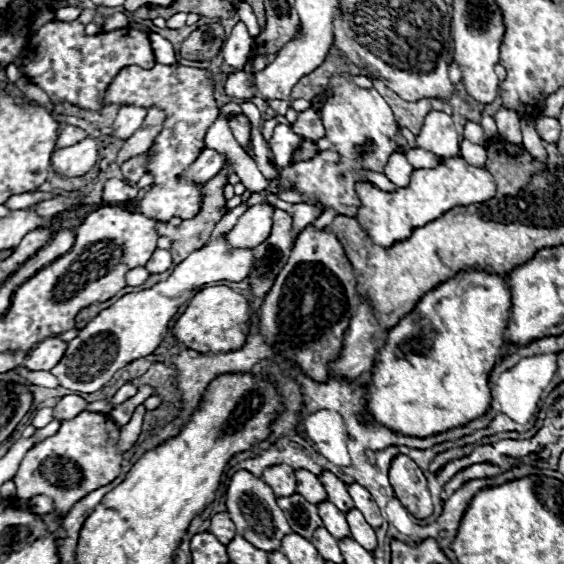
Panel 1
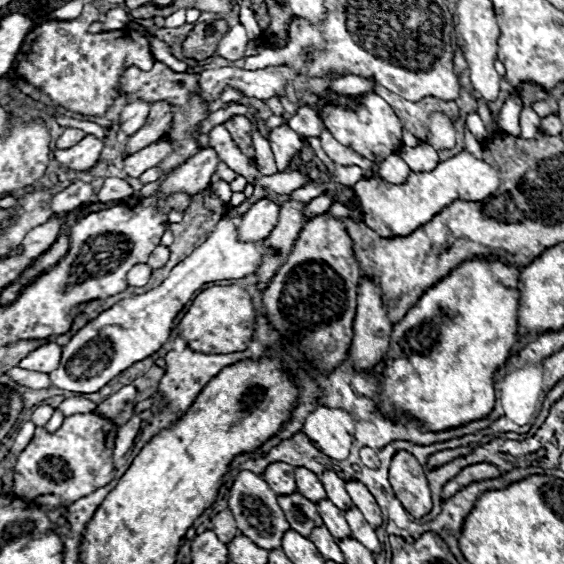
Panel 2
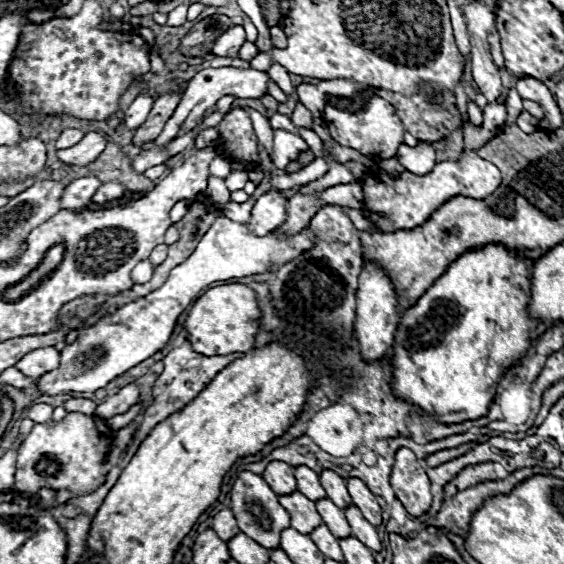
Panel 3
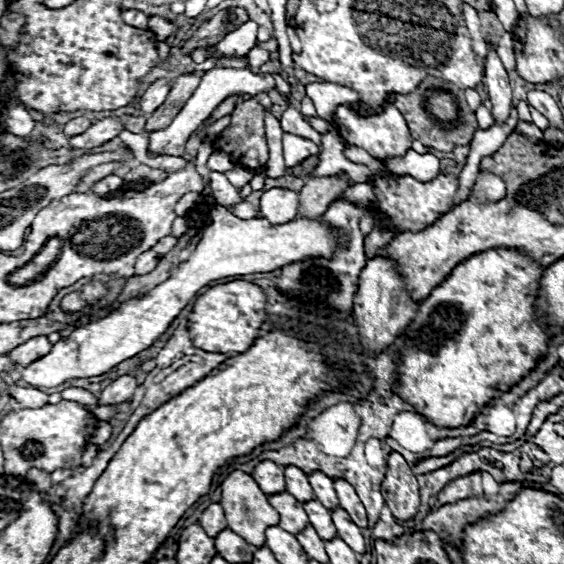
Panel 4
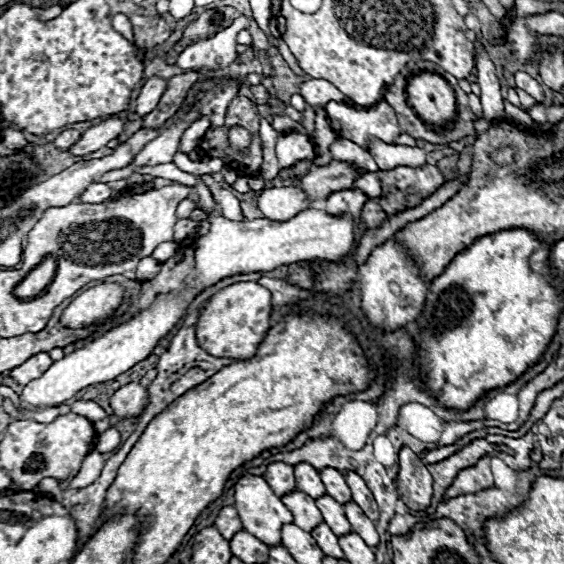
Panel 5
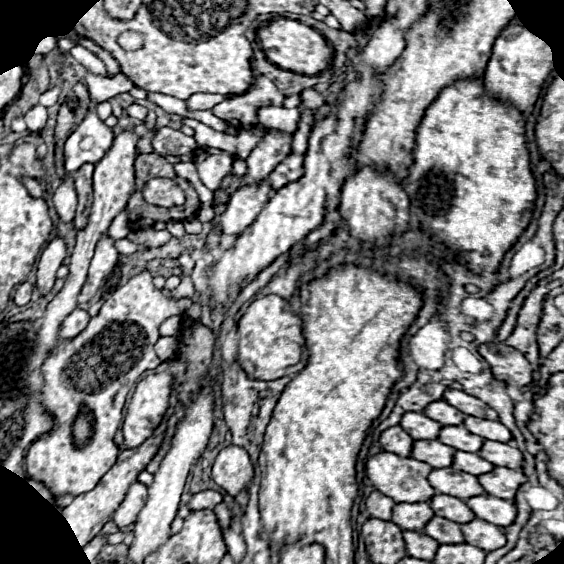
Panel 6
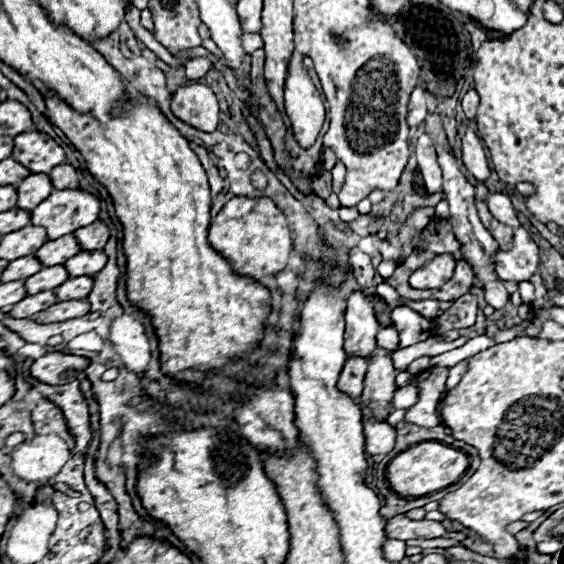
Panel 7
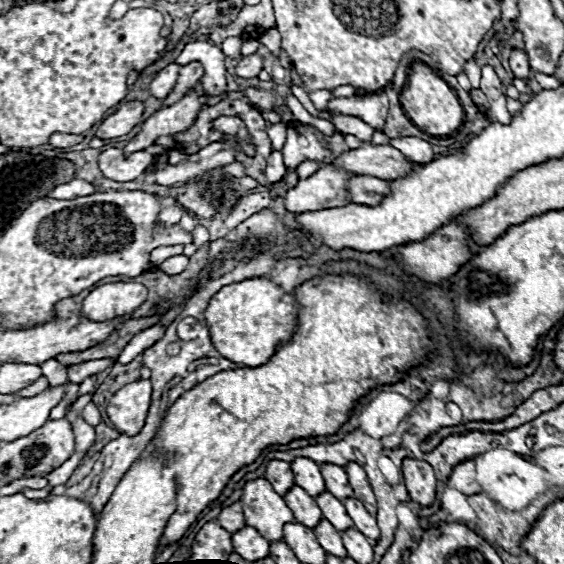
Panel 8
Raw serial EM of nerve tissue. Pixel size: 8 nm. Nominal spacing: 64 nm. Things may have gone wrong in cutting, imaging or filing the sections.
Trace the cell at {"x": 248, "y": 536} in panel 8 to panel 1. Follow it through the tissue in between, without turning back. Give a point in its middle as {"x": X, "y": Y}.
{"x": 241, "y": 552}

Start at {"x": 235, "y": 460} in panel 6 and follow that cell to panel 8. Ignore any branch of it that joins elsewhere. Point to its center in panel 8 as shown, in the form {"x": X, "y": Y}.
{"x": 127, "y": 410}

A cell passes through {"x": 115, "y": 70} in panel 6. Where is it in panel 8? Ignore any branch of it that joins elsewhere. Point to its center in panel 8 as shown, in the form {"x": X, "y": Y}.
{"x": 252, "y": 20}

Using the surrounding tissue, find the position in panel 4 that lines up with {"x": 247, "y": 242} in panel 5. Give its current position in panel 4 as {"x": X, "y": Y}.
{"x": 249, "y": 240}

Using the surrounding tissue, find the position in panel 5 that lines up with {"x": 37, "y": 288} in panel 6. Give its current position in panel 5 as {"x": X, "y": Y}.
{"x": 81, "y": 142}

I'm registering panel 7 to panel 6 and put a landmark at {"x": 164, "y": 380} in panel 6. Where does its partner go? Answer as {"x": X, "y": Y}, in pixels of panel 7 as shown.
{"x": 307, "y": 131}

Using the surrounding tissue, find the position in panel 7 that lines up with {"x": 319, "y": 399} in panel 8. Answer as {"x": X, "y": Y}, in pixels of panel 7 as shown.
{"x": 160, "y": 291}

